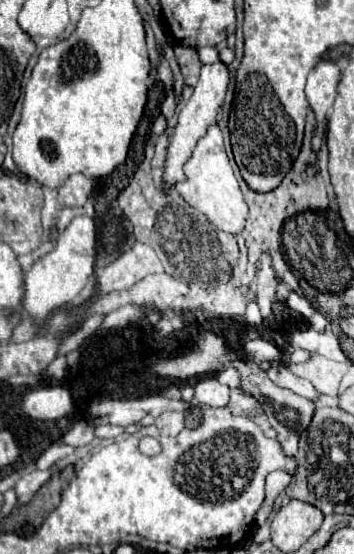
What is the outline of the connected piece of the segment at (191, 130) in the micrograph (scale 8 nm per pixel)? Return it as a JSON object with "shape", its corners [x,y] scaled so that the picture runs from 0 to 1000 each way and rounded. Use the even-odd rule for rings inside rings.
{"shape":[[[607,112],[607,116],[579,116],[568,123],[568,137],[562,148],[545,162],[545,173],[534,177],[534,184],[523,188],[523,195],[506,202],[500,213],[500,227],[494,227],[494,242],[489,253],[472,267],[472,289],[466,289],[466,310],[460,310],[460,325],[472,336],[500,332],[506,325],[517,325],[517,296],[534,289],[556,253],[573,245],[573,238],[585,238],[585,227],[596,227],[613,213],[613,199],[624,195],[630,181],[636,181],[636,166],[641,166],[641,152],[647,152],[647,123],[630,112]]]}

